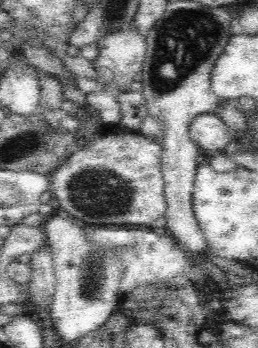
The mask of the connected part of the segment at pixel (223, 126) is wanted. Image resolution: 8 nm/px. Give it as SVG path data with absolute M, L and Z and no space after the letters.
M218 112L198 114L190 124L190 140L194 140L202 154L222 154L224 148L234 142L228 124L218 116Z

